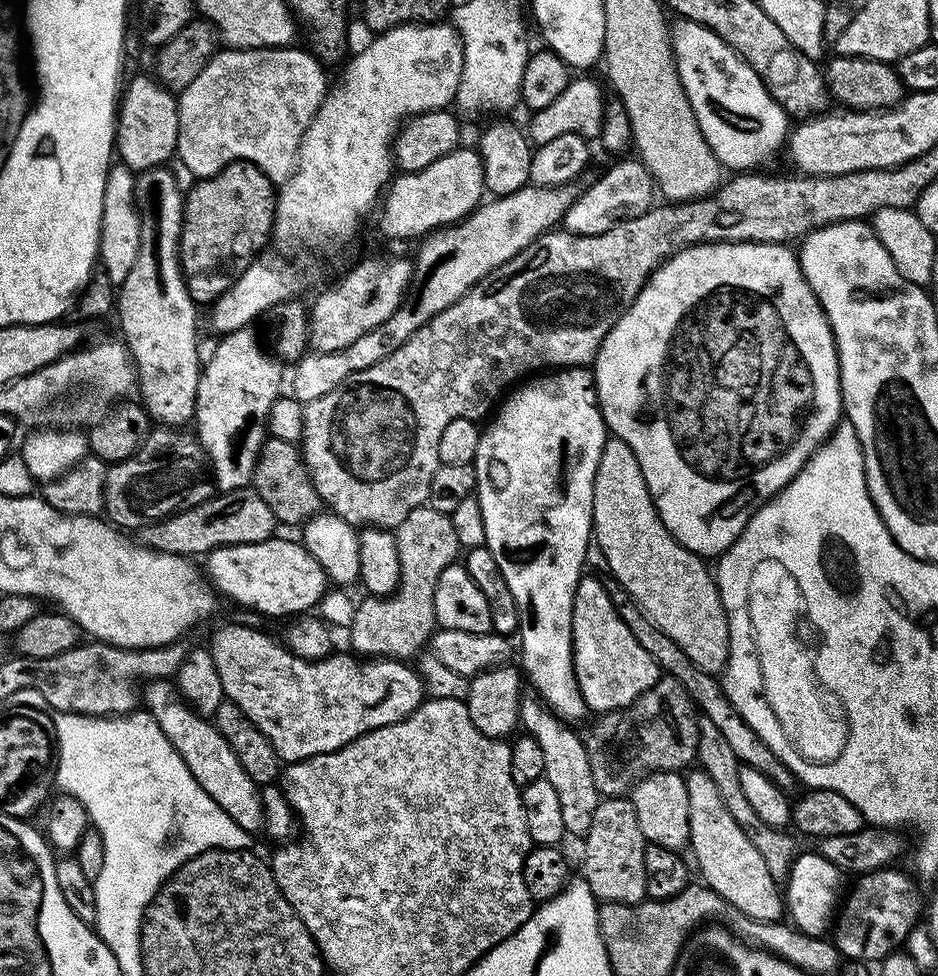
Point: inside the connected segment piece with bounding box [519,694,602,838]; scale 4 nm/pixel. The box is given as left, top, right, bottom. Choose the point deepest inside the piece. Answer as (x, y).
(567, 769)

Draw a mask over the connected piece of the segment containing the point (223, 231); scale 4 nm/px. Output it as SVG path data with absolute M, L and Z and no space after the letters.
M245 160L230 162L218 174L195 183L184 198L180 269L190 298L197 305L210 306L270 244L276 221L277 189L258 165Z

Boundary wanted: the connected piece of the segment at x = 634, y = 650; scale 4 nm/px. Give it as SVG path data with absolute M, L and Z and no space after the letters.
M591 574L581 579L574 594L574 606L572 607L572 669L576 671L576 681L580 687L580 693L584 699L584 707L589 713L603 714L623 710L633 704L642 693L650 690L654 682L659 680L662 673L660 667L638 646L638 638L630 634L630 626L622 622L610 594L604 588L604 580L595 580Z

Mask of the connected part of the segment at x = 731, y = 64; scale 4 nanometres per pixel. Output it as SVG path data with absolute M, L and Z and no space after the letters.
M677 19L670 28L672 37L672 53L676 59L678 78L686 90L686 98L694 110L694 118L698 118L698 126L716 155L716 159L728 170L752 170L764 166L771 156L781 155L790 135L790 117L783 106L766 90L762 78L755 72L734 49L714 30L702 26L693 20Z

